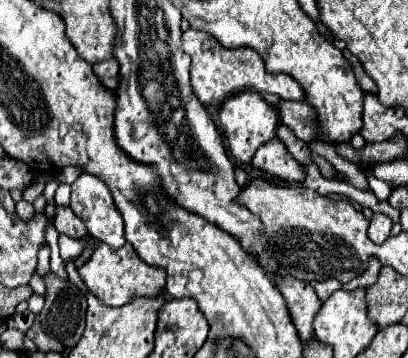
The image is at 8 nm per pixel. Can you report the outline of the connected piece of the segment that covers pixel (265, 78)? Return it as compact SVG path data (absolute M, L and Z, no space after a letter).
M187 29L183 33L183 51L191 57L191 87L203 105L219 107L223 103L223 99L227 99L227 95L233 95L233 93L239 93L245 89L275 93L281 99L289 99L289 101L305 99L303 91L295 79L291 79L285 73L279 73L279 75L267 73L259 53L255 53L249 47L225 49L209 33L203 33L197 29Z

